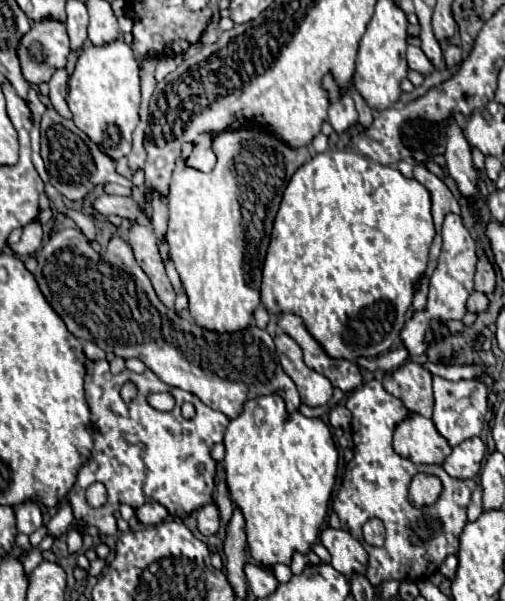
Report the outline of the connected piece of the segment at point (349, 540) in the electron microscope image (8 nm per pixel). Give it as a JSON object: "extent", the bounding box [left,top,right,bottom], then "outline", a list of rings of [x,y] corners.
{"extent":[321,527,367,577],"outline":[[[327,527],[321,533],[321,543],[331,553],[331,565],[339,573],[347,577],[351,577],[351,573],[365,573],[367,551],[349,531]]]}

